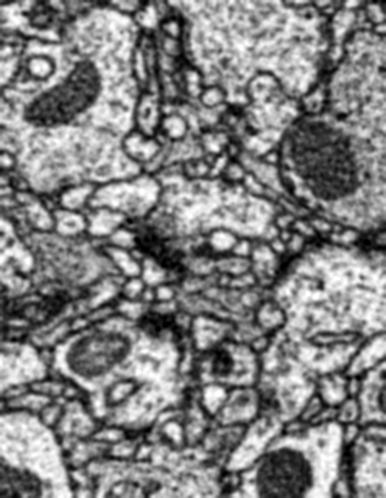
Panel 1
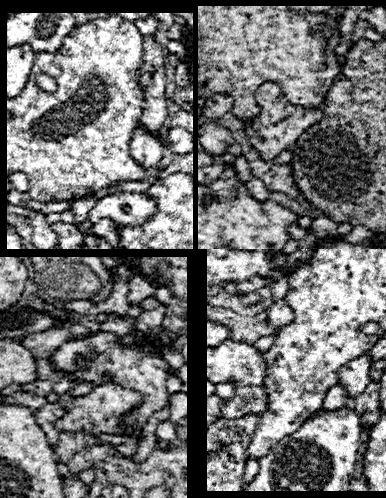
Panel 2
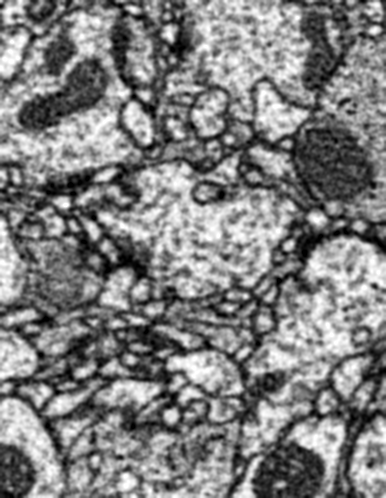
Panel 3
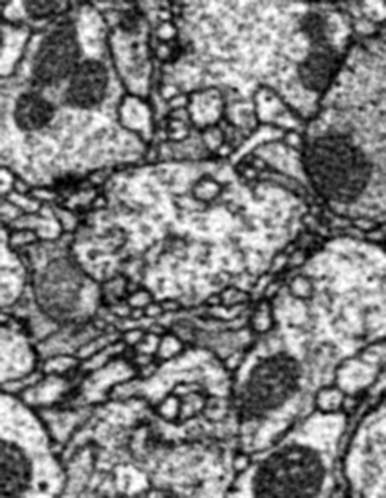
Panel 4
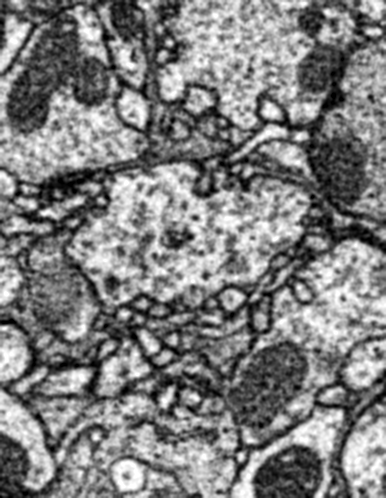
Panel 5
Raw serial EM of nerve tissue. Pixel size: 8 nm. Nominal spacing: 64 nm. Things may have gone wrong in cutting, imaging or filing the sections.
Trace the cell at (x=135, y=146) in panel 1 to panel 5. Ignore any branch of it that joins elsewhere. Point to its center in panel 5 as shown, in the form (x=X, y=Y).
(x=134, y=107)

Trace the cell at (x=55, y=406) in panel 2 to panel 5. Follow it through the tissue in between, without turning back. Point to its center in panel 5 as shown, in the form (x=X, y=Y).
(x=127, y=366)

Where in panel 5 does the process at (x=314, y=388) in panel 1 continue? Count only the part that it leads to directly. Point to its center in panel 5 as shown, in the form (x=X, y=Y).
(x=357, y=296)

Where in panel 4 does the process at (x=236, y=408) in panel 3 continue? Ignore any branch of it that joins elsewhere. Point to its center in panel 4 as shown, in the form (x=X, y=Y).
(x=217, y=408)

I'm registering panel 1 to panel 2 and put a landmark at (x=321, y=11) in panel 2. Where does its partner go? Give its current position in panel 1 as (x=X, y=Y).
(x=318, y=3)

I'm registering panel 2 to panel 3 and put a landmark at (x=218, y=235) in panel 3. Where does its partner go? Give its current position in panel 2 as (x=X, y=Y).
(x=222, y=241)

